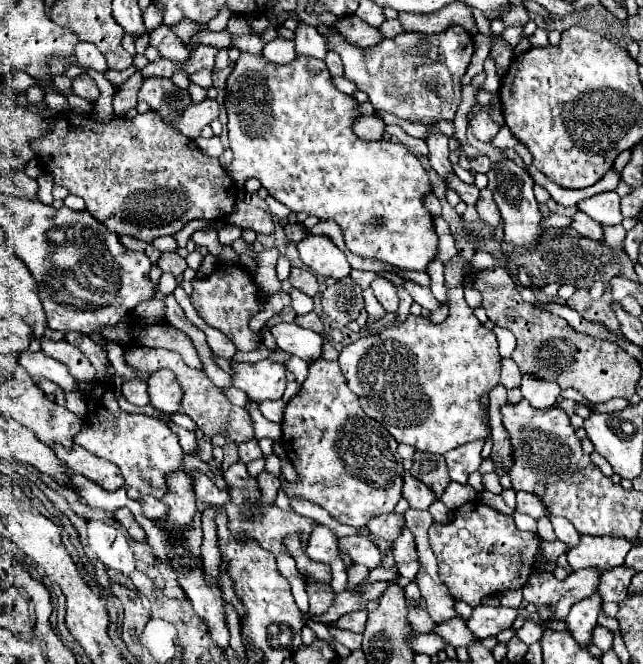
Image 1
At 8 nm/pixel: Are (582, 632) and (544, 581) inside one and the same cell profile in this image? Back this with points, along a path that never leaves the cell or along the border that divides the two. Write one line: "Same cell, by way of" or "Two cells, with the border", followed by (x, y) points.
Two cells, with the border (565, 622), (572, 606), (576, 602), (591, 596), (593, 593), (597, 593)

